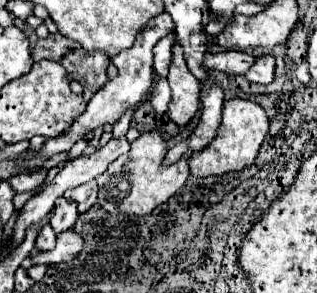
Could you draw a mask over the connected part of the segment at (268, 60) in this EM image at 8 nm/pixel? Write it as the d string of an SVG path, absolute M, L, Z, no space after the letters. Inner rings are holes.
M261 54L257 56L255 64L247 70L247 80L257 84L269 84L275 76L275 56L273 54Z

